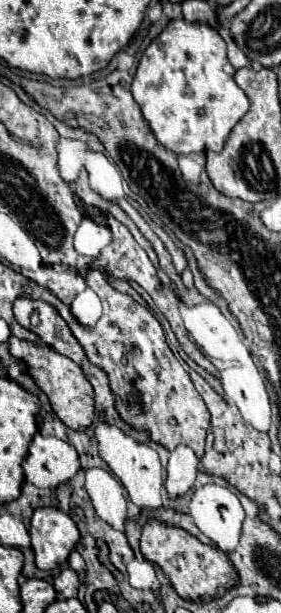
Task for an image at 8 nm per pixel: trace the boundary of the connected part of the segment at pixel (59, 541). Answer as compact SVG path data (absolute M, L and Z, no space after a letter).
M53 506L35 510L29 536L33 542L35 564L41 570L55 570L63 566L79 542L77 524Z

